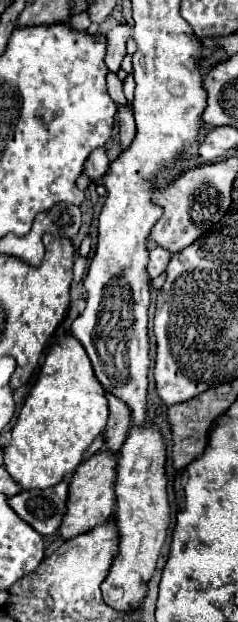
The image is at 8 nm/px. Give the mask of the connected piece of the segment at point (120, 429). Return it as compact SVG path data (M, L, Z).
M108 394L108 404L110 404L110 418L102 432L104 434L102 450L116 454L116 452L120 452L120 446L124 444L126 434L130 430L130 410L122 400L118 400L112 394Z

